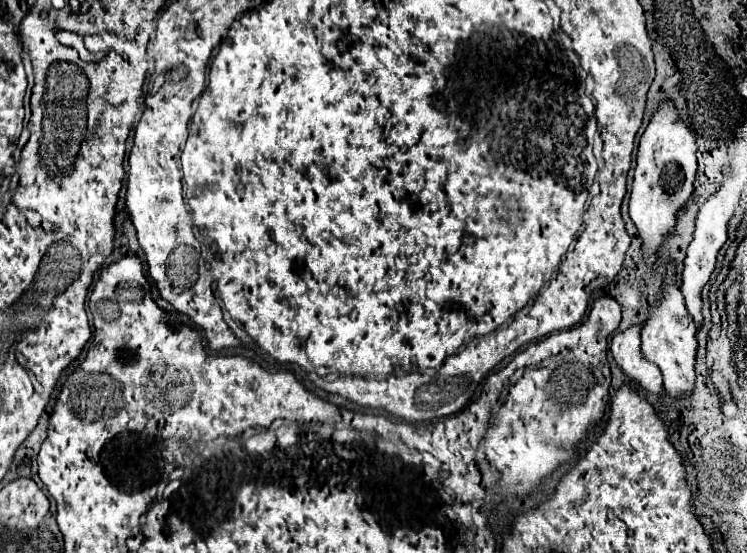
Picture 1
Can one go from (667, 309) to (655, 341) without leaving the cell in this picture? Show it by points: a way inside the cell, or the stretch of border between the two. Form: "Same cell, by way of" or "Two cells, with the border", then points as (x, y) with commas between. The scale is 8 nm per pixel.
Same cell, by way of (661, 337)

